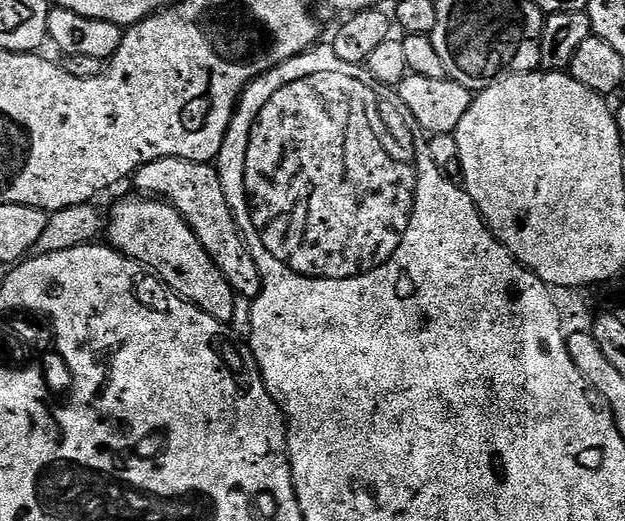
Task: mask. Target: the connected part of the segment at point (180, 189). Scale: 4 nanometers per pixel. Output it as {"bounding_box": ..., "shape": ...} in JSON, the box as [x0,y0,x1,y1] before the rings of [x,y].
{"bounding_box":[132,158,261,302],"shape":[[[163,158],[138,168],[132,177],[138,193],[149,198],[164,198],[173,205],[174,210],[191,226],[191,230],[199,238],[203,250],[215,262],[215,266],[227,278],[234,293],[238,297],[246,296],[249,302],[257,299],[261,293],[261,275],[259,266],[245,244],[245,238],[237,227],[231,206],[227,202],[227,194],[223,190],[221,175],[212,163],[197,164],[194,160],[179,158]]]}

